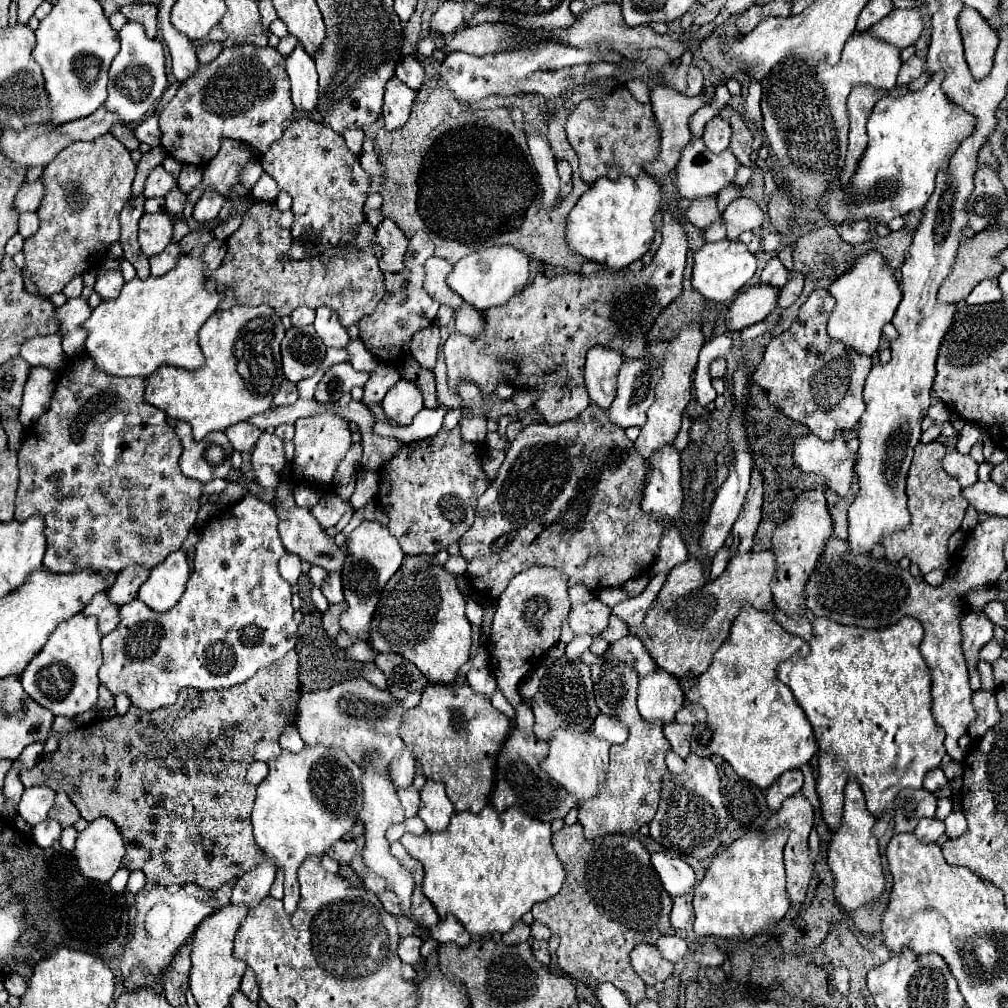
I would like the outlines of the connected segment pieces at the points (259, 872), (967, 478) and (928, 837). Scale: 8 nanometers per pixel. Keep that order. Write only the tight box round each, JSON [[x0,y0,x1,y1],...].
[[231,857,275,907],[943,451,977,487],[913,817,945,843]]

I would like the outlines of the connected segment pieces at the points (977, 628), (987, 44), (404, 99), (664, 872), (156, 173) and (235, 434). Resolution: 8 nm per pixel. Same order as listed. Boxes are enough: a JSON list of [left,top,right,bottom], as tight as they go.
[[961,613,993,665],[957,7,999,79],[383,77,415,131],[651,853,695,897],[143,167,177,197],[225,421,263,451]]

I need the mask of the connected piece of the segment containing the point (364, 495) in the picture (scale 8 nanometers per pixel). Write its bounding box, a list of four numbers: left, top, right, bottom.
[349,471,379,505]

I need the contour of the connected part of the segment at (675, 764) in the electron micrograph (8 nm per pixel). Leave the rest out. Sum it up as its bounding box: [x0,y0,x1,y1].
[666,750,686,775]

